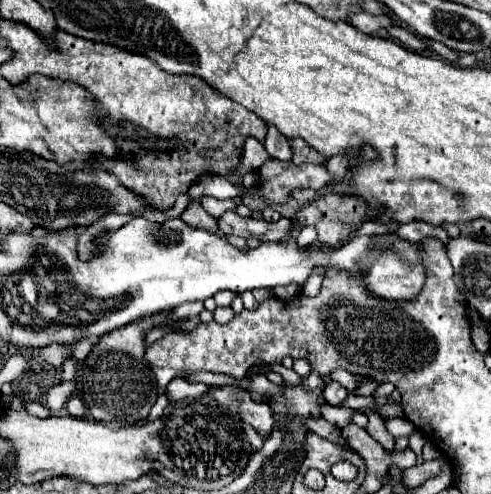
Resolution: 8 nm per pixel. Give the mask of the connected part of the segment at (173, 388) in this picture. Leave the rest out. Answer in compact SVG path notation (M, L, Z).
M173 380L169 386L167 386L167 396L169 400L183 400L183 398L193 398L193 396L203 396L207 394L207 390L213 388L209 384L203 384L203 382L189 382L189 380Z

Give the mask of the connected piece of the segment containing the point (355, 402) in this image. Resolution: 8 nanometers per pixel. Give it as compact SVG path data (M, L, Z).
M347 394L345 398L345 404L341 404L341 408L351 408L351 410L363 410L363 408L379 408L381 414L383 414L383 406L379 406L373 396L355 396L355 394Z

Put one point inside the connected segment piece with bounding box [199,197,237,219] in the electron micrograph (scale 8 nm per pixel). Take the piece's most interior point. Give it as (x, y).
(216, 208)

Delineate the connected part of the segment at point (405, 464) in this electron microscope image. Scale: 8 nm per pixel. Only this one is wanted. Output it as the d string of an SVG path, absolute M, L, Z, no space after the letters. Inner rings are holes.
M407 448L403 452L395 452L395 456L391 458L391 464L397 464L401 470L415 466L415 462L417 462L417 456L415 456L415 452L411 448Z

